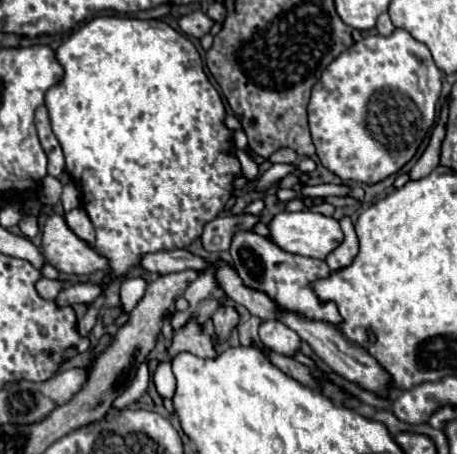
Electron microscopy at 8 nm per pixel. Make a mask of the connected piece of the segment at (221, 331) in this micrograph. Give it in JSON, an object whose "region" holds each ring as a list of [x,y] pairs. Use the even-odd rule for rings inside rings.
{"region":[[[221,305],[221,307],[213,313],[215,335],[219,337],[217,343],[219,343],[219,341],[225,341],[225,339],[229,337],[231,329],[237,327],[237,323],[239,323],[239,313],[237,313],[237,309],[231,307],[231,305]]]}

